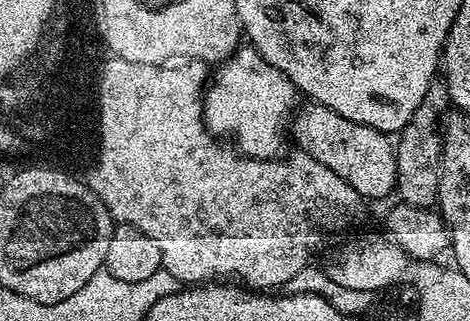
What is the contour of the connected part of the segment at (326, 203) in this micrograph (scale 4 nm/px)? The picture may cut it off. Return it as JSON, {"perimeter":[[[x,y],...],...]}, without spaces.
{"perimeter":[[[112,56],[107,64],[108,72],[104,79],[104,149],[99,169],[93,181],[96,190],[104,195],[111,210],[115,210],[115,221],[125,226],[138,228],[154,244],[158,244],[158,252],[162,252],[162,269],[170,272],[182,284],[203,284],[217,280],[231,280],[249,290],[272,292],[277,288],[287,287],[290,276],[302,272],[312,261],[312,253],[323,244],[324,238],[331,236],[335,230],[348,230],[355,222],[364,218],[365,198],[342,176],[334,176],[326,164],[314,160],[309,154],[295,152],[289,158],[247,158],[236,149],[235,145],[223,146],[212,131],[204,125],[204,96],[210,82],[209,63],[197,58],[181,58],[171,64],[138,64],[134,60],[122,60]]]}

